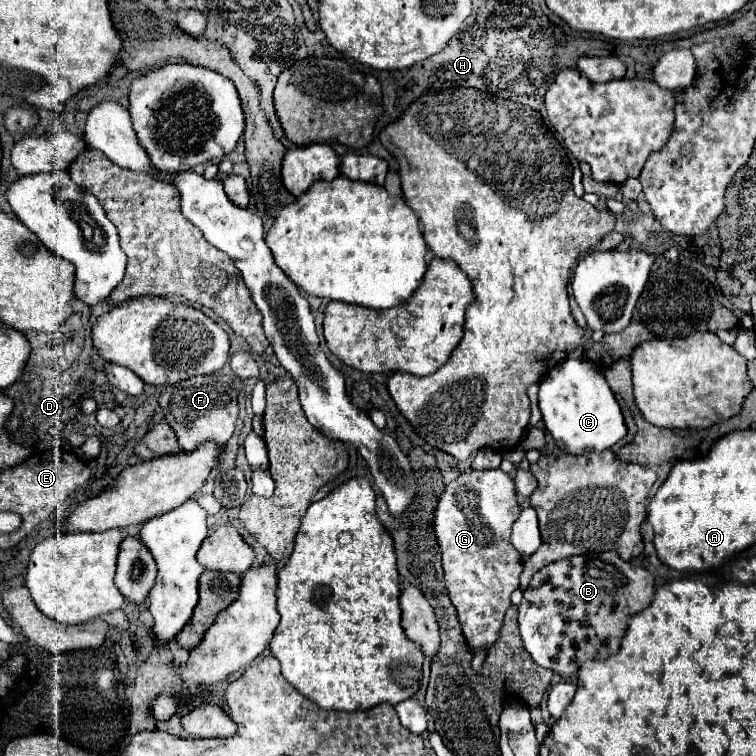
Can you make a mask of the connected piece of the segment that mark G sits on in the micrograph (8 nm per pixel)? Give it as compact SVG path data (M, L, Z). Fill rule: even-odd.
M500 468L466 470L444 488L440 500L436 502L436 516L432 528L436 532L436 540L442 554L444 586L458 612L462 636L466 638L466 646L470 648L472 654L480 652L482 648L490 648L500 638L504 614L512 604L510 594L520 586L520 572L524 558L510 542L512 524L518 520L518 516L520 516L520 504L516 500L514 480Z

